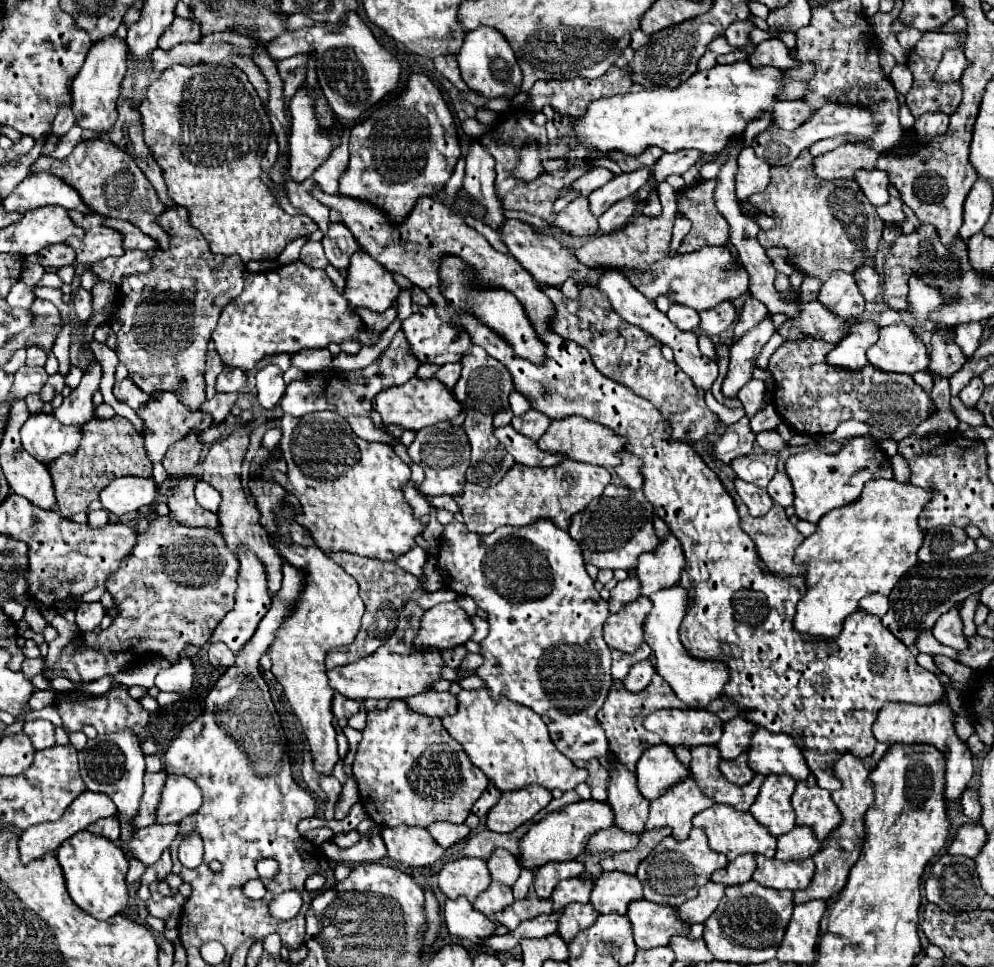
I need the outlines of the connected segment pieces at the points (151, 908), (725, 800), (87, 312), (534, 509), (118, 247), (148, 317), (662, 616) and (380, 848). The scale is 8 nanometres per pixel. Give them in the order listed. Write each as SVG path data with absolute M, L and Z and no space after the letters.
M164 897L160 903L148 901L148 903L146 903L146 909L148 909L148 913L150 913L152 917L164 919L164 921L166 921L168 917L178 917L180 911L182 911L182 907L180 907L172 897Z
M716 745L692 747L690 771L694 775L696 785L706 797L714 799L714 803L730 805L736 811L748 811L760 791L764 775L754 775L750 783L736 785L736 783L727 781L722 775L722 771L718 769L720 761L722 757Z
M78 289L78 293L74 295L74 309L76 309L76 317L80 321L86 321L92 315L92 307L90 307L90 293L84 289Z
M568 459L553 467L526 467L514 463L502 481L488 489L466 481L464 491L456 495L454 501L460 505L466 527L478 535L492 533L500 525L524 527L538 517L550 517L560 529L568 529L570 517L582 511L594 497L600 497L608 483L610 473L590 463Z
M68 211L68 215L74 223L80 223L80 227L84 227L86 231L82 239L66 241L70 247L74 247L80 265L92 265L106 257L118 257L124 253L122 247L124 237L120 231L104 225L106 217L80 211Z
M184 207L166 209L162 215L162 227L170 231L170 237L172 237L170 249L168 251L162 251L162 249L148 251L148 255L154 261L152 269L148 273L128 275L128 279L122 281L122 287L120 287L122 307L114 313L110 327L118 337L116 355L120 363L128 367L130 379L144 393L150 395L154 391L174 391L176 395L180 395L186 407L198 409L206 399L204 367L206 367L210 333L214 331L224 305L242 293L246 265L238 257L216 257L210 251L204 235L194 225L190 225L190 213Z
M674 585L670 591L658 591L658 595L650 595L654 603L652 611L644 621L644 637L646 643L652 647L656 657L656 671L670 683L674 693L690 707L690 709L706 709L712 701L724 697L724 685L728 683L728 667L724 661L704 661L694 659L680 641L680 623L686 613L686 591Z
M380 835L360 837L360 841L348 849L326 841L322 845L322 851L332 863L378 863L386 857L386 845Z

